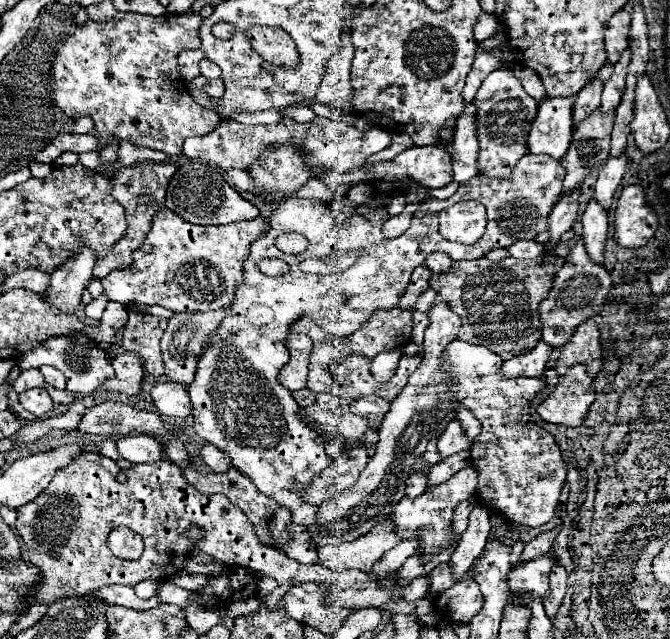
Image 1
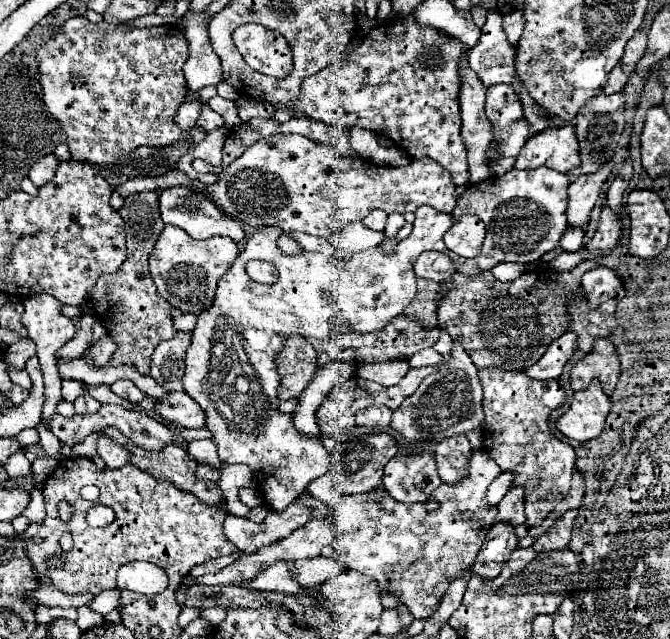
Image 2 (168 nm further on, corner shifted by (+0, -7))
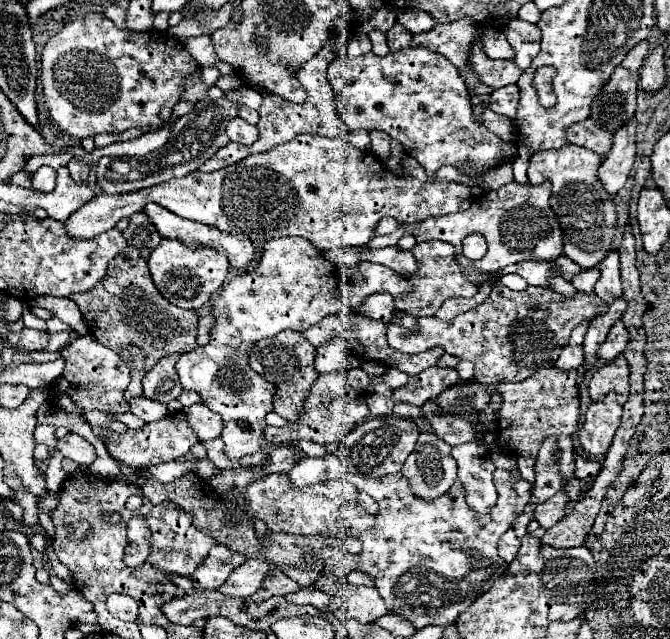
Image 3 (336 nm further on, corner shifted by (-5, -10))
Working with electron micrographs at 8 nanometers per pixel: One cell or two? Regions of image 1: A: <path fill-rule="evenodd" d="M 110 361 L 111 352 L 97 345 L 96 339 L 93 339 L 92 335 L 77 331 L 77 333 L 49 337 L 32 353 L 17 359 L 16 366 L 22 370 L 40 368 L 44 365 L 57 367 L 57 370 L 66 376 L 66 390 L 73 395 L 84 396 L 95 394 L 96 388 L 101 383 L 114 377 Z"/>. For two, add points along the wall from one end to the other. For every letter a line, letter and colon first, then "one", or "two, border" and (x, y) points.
A: one

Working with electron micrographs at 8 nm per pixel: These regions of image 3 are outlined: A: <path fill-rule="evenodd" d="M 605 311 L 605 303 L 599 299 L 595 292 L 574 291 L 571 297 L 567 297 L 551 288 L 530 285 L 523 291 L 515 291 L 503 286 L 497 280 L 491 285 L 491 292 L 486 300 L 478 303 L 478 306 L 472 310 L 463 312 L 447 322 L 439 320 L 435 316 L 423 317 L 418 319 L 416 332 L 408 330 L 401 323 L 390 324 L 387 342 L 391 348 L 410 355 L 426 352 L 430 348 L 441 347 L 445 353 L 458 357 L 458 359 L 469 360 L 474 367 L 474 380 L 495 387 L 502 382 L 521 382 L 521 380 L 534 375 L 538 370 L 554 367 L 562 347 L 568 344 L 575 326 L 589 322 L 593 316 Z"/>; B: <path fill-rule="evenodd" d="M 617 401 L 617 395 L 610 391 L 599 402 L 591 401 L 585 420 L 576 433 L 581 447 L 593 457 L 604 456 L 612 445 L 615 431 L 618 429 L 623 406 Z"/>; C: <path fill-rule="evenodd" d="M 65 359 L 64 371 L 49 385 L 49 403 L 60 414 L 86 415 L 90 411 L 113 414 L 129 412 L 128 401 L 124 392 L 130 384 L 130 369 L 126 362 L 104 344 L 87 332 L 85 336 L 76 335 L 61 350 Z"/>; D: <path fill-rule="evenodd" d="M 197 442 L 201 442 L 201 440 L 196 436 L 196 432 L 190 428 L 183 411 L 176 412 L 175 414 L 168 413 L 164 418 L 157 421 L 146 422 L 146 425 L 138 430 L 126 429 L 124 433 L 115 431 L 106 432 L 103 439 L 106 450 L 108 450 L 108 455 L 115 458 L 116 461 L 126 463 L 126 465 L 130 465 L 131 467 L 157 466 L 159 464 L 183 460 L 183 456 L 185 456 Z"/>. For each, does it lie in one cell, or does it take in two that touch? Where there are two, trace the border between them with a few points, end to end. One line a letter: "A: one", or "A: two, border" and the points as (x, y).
A: one
B: one
C: one
D: one

